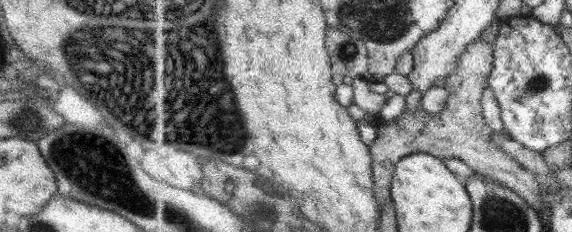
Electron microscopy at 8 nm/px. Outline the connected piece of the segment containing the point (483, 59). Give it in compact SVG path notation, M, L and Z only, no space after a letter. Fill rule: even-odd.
M499 20L483 32L481 38L471 43L469 48L459 58L459 67L455 73L447 76L445 88L448 90L448 106L439 113L431 115L421 107L415 112L405 111L397 119L385 121L380 118L377 123L377 141L370 145L373 156L373 171L375 178L375 194L380 207L386 207L391 201L392 173L401 159L414 153L430 153L438 158L459 158L477 174L489 177L503 184L519 196L523 196L540 215L548 211L547 191L540 183L539 177L529 171L501 149L493 139L494 129L487 125L484 118L482 99L483 93L489 87L489 74L494 68L494 44L499 36Z

